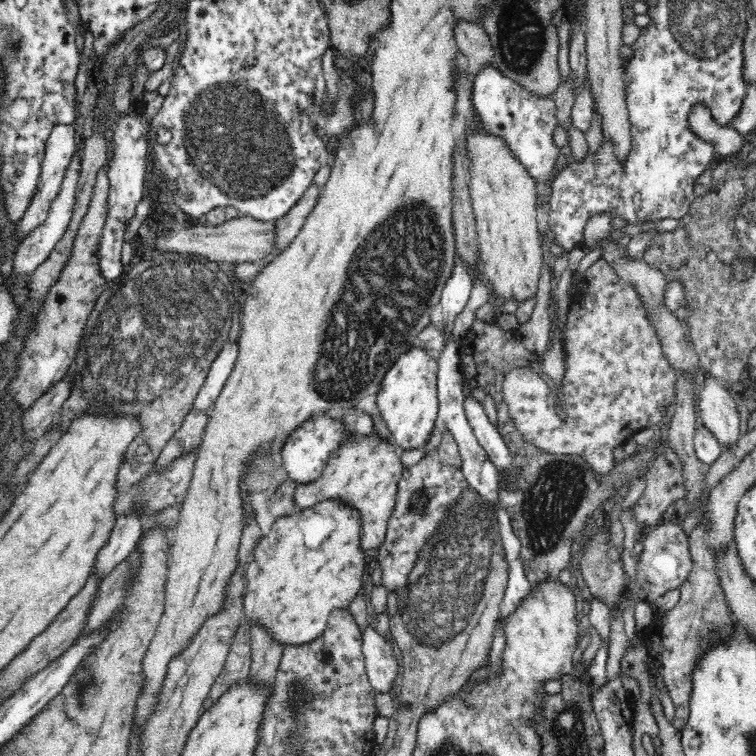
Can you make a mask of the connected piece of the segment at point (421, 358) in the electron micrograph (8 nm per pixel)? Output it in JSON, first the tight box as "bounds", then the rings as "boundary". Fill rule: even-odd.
{"bounds":[377,345,438,449],"boundary":[[[416,345],[402,353],[383,376],[377,392],[380,414],[400,449],[423,448],[433,432],[438,416],[438,361],[434,354]]]}

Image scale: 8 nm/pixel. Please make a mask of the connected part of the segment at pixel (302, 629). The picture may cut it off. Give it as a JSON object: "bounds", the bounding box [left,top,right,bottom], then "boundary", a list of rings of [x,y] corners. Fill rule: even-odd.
{"bounds":[243,499,371,646],"boundary":[[[330,499],[300,509],[290,516],[277,518],[268,534],[257,542],[246,567],[248,585],[243,596],[245,621],[252,620],[262,626],[283,646],[300,646],[320,638],[325,632],[330,612],[334,608],[348,609],[362,588],[364,566],[371,555],[362,550],[360,530],[360,511]]]}

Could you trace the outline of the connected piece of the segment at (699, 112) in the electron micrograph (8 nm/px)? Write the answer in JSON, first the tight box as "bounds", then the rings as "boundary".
{"bounds":[689,103,744,157],"boundary":[[[702,103],[695,104],[690,109],[689,127],[700,140],[710,142],[714,151],[724,157],[734,156],[744,148],[743,134],[732,126],[718,124],[710,109]]]}

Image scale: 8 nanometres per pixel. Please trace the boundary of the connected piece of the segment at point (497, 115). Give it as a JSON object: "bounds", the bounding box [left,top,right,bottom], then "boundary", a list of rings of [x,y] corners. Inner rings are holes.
{"bounds":[472,63,560,184],"boundary":[[[488,63],[475,74],[472,105],[480,119],[480,129],[502,137],[518,163],[526,168],[537,184],[550,184],[560,153],[560,148],[552,142],[552,133],[558,125],[553,97],[540,97],[530,93],[524,86],[504,76],[495,63]]]}

